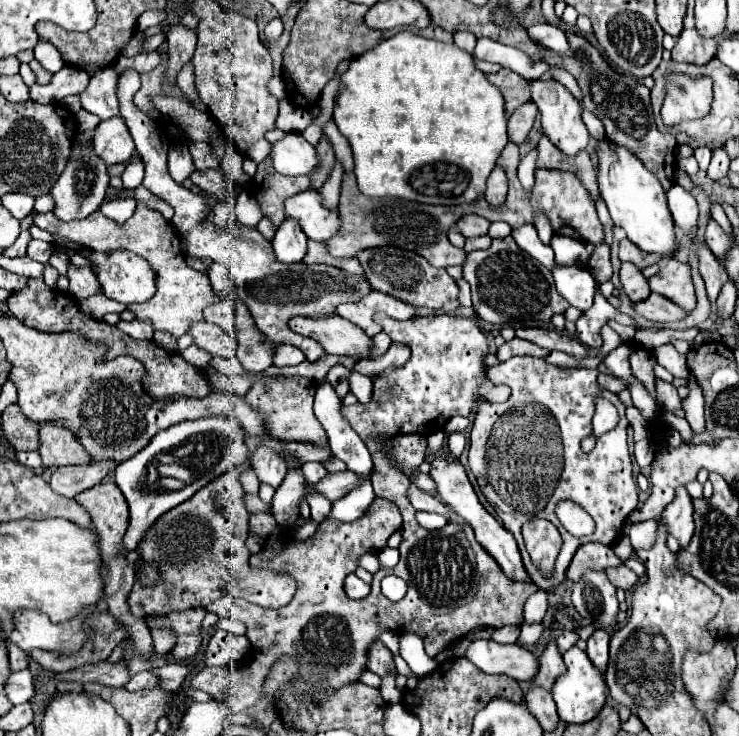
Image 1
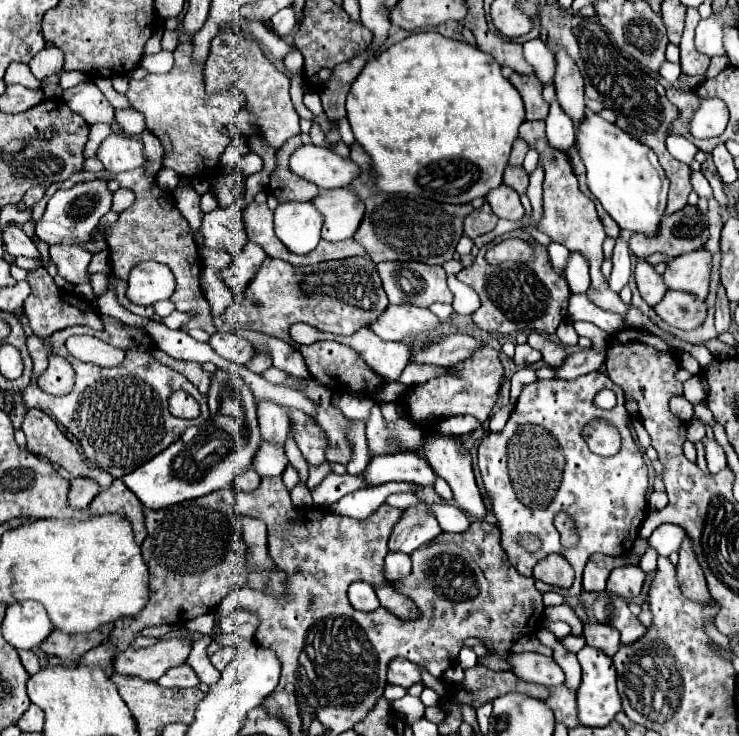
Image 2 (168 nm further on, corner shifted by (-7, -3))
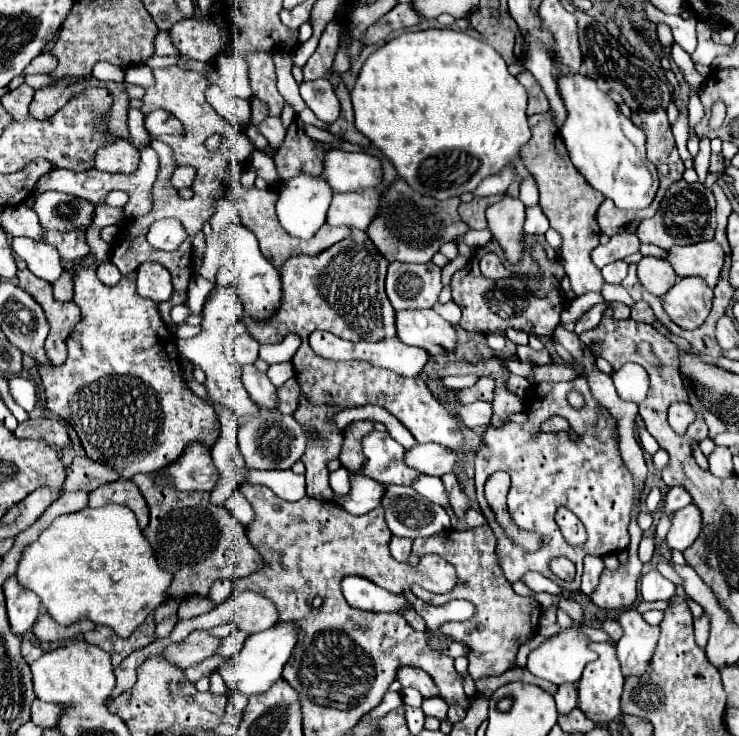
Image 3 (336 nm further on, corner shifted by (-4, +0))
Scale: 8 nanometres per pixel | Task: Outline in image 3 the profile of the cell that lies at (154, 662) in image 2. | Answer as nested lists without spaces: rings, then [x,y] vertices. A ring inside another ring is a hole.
[[[191,631],[183,641],[167,645],[163,653],[159,653],[163,659],[169,659],[175,667],[187,669],[189,665],[195,665],[211,655],[215,655],[215,649],[219,647],[219,639],[213,639],[207,631]]]

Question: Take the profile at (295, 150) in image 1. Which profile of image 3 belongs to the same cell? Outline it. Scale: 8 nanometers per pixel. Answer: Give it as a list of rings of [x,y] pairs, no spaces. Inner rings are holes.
[[[329,151],[323,157],[323,179],[333,191],[357,191],[377,187],[383,179],[383,169],[379,159],[369,153]]]

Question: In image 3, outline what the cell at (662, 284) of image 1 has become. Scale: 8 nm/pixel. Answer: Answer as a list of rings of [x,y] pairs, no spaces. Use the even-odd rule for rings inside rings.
[[[715,241],[671,247],[667,261],[673,265],[677,277],[701,277],[713,289],[723,267],[723,249]]]

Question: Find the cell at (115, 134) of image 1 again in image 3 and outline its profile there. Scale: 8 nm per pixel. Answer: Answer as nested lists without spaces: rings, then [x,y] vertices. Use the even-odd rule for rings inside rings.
[[[127,139],[109,141],[97,151],[95,167],[107,173],[133,173],[139,167],[139,151]]]

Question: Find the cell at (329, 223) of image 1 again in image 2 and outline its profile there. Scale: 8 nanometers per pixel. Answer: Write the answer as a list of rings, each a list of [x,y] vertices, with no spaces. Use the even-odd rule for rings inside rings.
[[[350,188],[328,190],[316,196],[314,204],[324,216],[322,238],[328,242],[352,238],[364,216],[364,202]]]

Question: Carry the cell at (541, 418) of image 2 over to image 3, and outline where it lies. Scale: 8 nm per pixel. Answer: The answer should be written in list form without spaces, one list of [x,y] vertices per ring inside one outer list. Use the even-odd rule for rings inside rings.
[[[579,375],[575,381],[571,383],[549,383],[549,393],[545,395],[537,395],[535,389],[531,387],[527,391],[527,397],[525,397],[525,415],[527,415],[527,421],[517,425],[517,423],[507,423],[503,427],[493,427],[489,425],[485,435],[483,435],[483,441],[481,441],[481,447],[477,451],[477,457],[475,457],[475,487],[477,487],[477,501],[481,505],[481,511],[483,515],[487,517],[487,523],[489,527],[493,529],[495,537],[497,537],[497,559],[499,559],[499,565],[503,569],[503,575],[507,577],[509,583],[515,583],[519,581],[527,571],[537,571],[549,579],[555,579],[555,575],[549,571],[549,561],[555,559],[555,557],[567,557],[571,559],[575,565],[577,565],[577,575],[571,583],[567,583],[569,591],[579,591],[579,585],[581,585],[581,563],[583,563],[583,557],[585,555],[599,555],[599,557],[605,557],[605,555],[611,555],[611,553],[619,553],[623,549],[627,549],[629,545],[629,521],[631,521],[631,511],[639,505],[641,501],[641,495],[633,483],[633,473],[627,469],[627,465],[623,463],[621,459],[621,453],[619,453],[619,441],[617,441],[617,421],[611,417],[611,413],[591,395],[591,389],[589,389],[589,383],[587,383],[587,375]],[[571,389],[577,389],[583,393],[585,397],[585,407],[583,409],[573,409],[569,403],[567,403],[567,393]],[[551,415],[561,415],[569,421],[571,425],[571,431],[575,431],[579,435],[579,441],[573,441],[569,437],[569,433],[541,433],[539,425],[551,417]],[[495,471],[505,471],[511,475],[511,489],[509,489],[509,495],[507,495],[507,507],[509,507],[509,513],[513,517],[513,521],[517,523],[517,527],[525,529],[525,531],[535,531],[543,537],[543,547],[535,553],[527,553],[527,551],[517,551],[515,545],[511,545],[511,541],[505,537],[505,533],[501,531],[501,527],[495,523],[495,517],[491,513],[491,507],[489,503],[485,501],[485,495],[483,495],[483,485],[487,481],[487,477]],[[559,505],[565,505],[567,509],[571,509],[579,519],[581,523],[585,525],[587,529],[587,547],[571,547],[565,543],[561,531],[559,531],[559,525],[555,523],[553,515],[557,511]]]

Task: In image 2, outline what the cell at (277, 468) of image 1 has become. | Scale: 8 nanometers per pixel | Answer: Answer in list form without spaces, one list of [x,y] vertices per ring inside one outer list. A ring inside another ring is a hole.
[[[260,400],[258,402],[258,424],[264,440],[274,440],[276,444],[286,442],[286,434],[290,428],[290,418],[288,418],[288,408],[274,404],[270,400]]]

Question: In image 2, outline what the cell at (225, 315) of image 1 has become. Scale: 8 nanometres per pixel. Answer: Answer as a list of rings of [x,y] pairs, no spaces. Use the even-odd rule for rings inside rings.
[[[204,266],[202,274],[200,274],[200,284],[202,284],[204,296],[206,296],[214,316],[222,314],[226,308],[230,308],[234,304],[234,296],[230,292],[230,288],[224,286],[220,272],[214,270],[212,266]]]

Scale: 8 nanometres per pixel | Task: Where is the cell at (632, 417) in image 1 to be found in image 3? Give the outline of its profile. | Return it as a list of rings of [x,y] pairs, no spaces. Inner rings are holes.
[[[639,427],[639,439],[641,439],[641,447],[643,447],[643,451],[647,451],[649,455],[657,453],[659,445],[657,445],[657,441],[647,433],[647,429],[645,429],[645,427]]]

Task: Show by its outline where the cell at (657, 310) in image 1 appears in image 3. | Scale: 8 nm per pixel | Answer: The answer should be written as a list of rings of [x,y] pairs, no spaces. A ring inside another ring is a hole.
[[[687,277],[679,279],[665,295],[663,309],[669,319],[683,329],[697,329],[711,311],[713,289],[707,289],[703,279]]]

